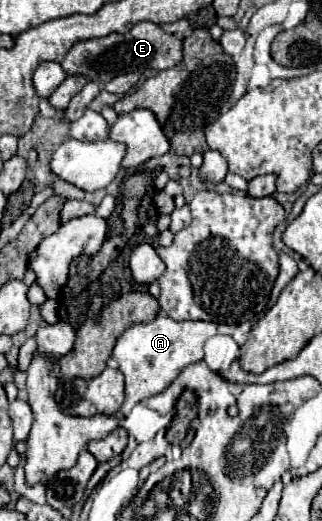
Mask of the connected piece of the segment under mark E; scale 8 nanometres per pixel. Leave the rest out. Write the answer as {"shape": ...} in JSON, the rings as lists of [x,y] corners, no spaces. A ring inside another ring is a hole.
{"shape":[[[146,21],[146,23],[134,25],[128,33],[110,33],[106,37],[78,41],[64,57],[62,67],[68,75],[84,75],[90,81],[96,79],[106,83],[112,77],[128,71],[136,71],[136,73],[142,73],[146,69],[162,71],[178,65],[180,61],[182,61],[182,39],[166,33],[156,23]]]}

